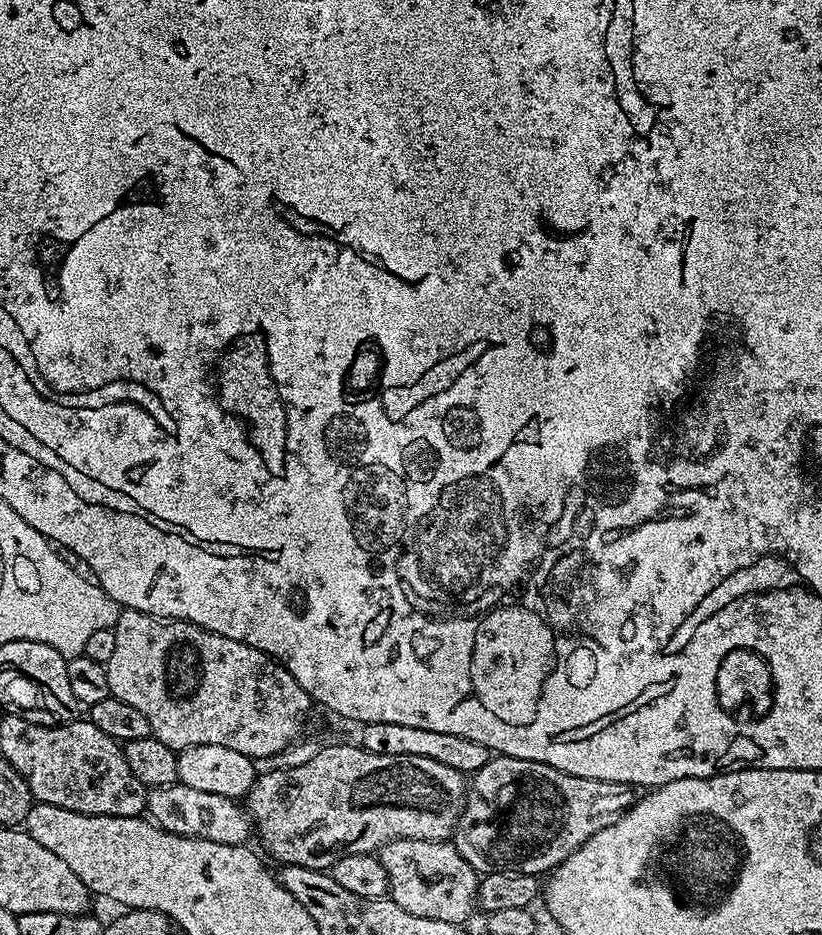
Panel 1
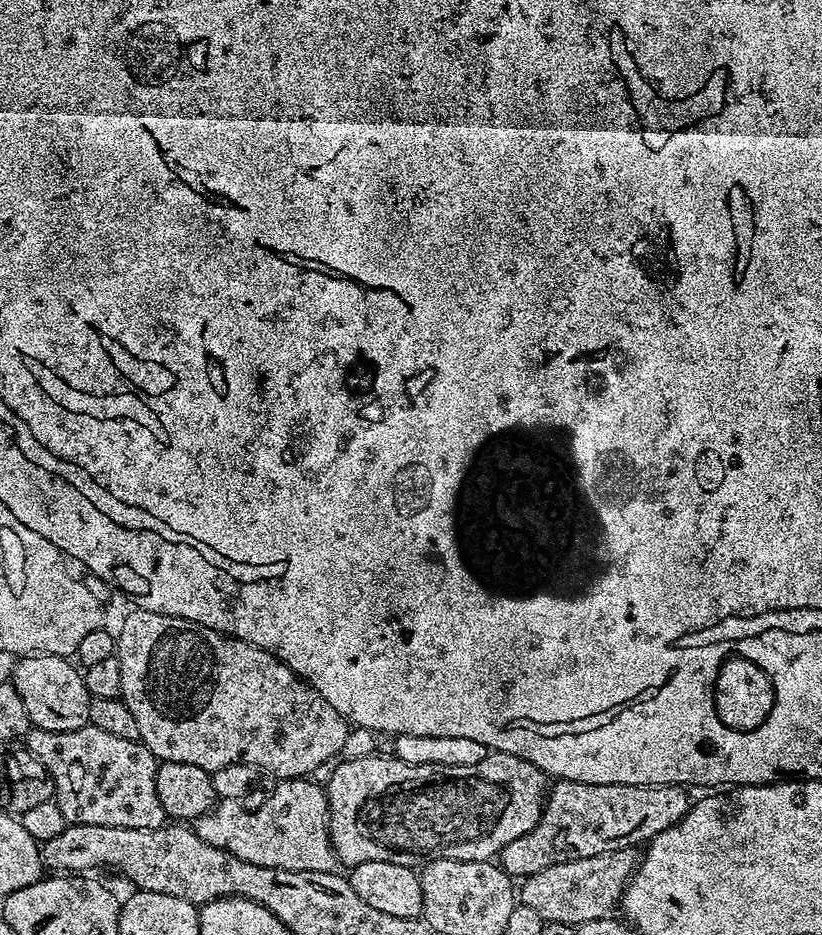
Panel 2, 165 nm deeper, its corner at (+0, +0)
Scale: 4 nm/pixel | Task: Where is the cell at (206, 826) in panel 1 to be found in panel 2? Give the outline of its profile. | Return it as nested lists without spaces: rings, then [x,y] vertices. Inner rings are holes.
[[[312,778],[280,780],[277,788],[253,812],[243,808],[244,804],[239,800],[217,799],[208,812],[194,820],[198,838],[202,838],[202,842],[210,842],[210,846],[225,848],[230,854],[242,858],[242,862],[254,862],[254,866],[307,872],[336,872],[336,851],[332,849],[332,839],[328,833],[328,794],[314,781]]]

